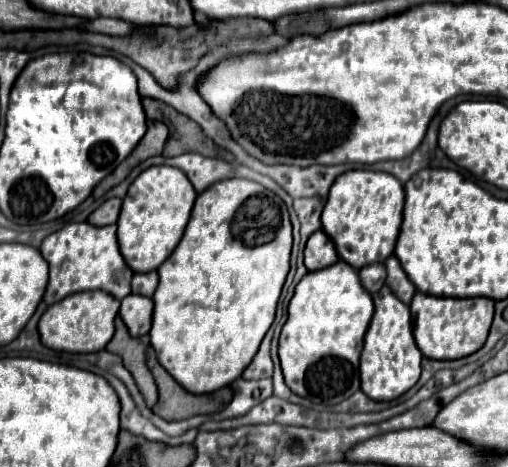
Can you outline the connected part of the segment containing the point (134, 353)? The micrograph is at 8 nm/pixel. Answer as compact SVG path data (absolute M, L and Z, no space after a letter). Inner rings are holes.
M119 316L115 322L115 328L117 328L115 336L107 344L107 350L111 350L113 354L119 354L123 358L123 366L131 372L139 392L145 398L145 404L151 408L157 402L157 386L145 364L145 348L149 344L149 340L147 338L131 338L127 326L123 324L123 320Z

